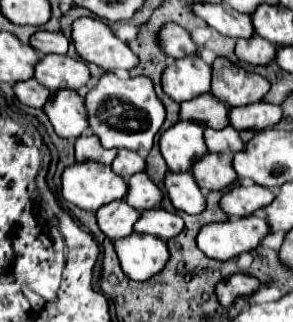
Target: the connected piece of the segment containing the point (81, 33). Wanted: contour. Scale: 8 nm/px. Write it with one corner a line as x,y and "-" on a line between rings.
81,17
73,23
73,43
81,59
105,71
129,71
139,65
139,57
129,45
97,17

